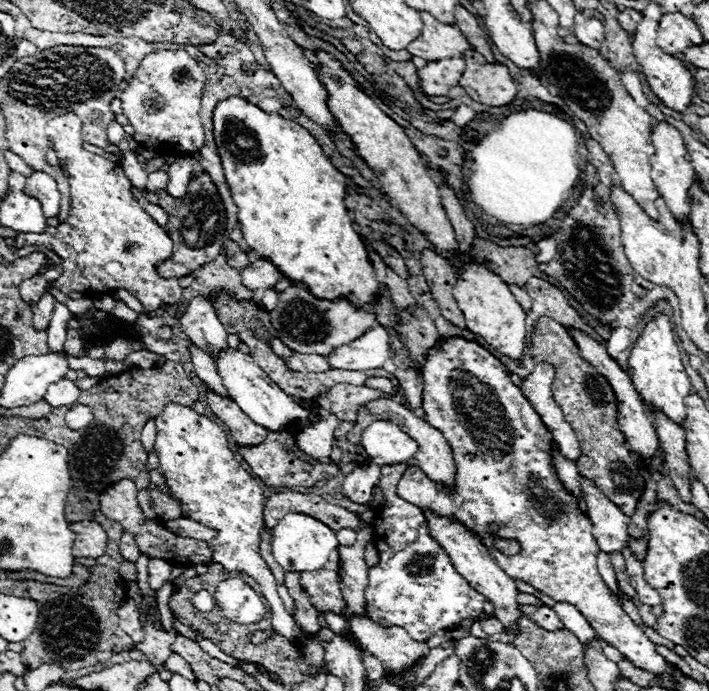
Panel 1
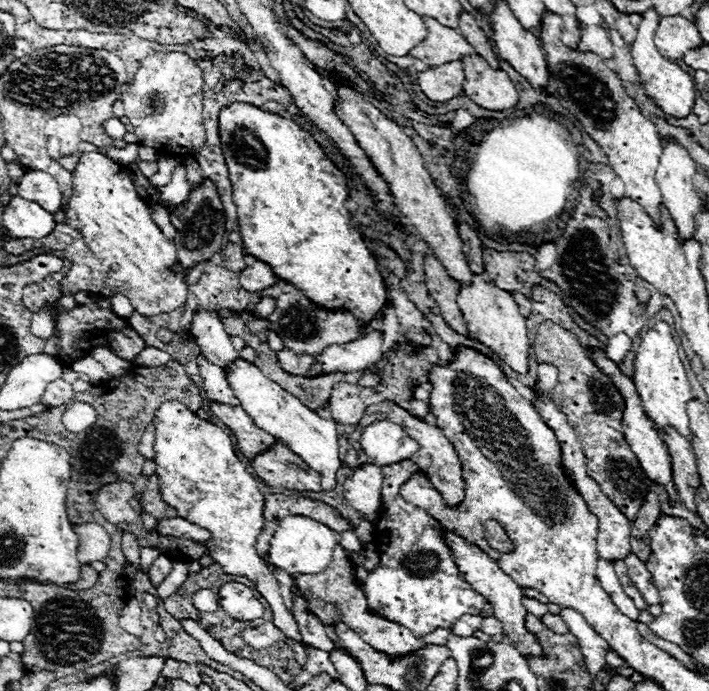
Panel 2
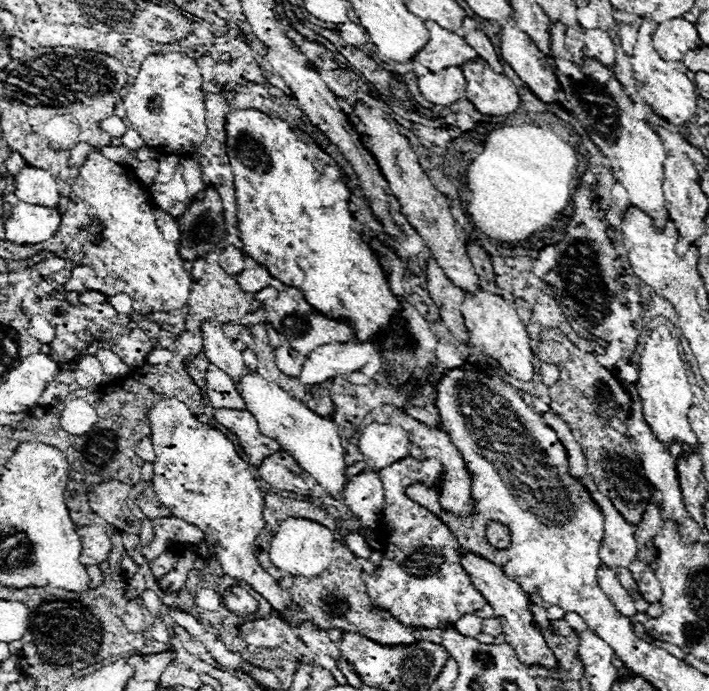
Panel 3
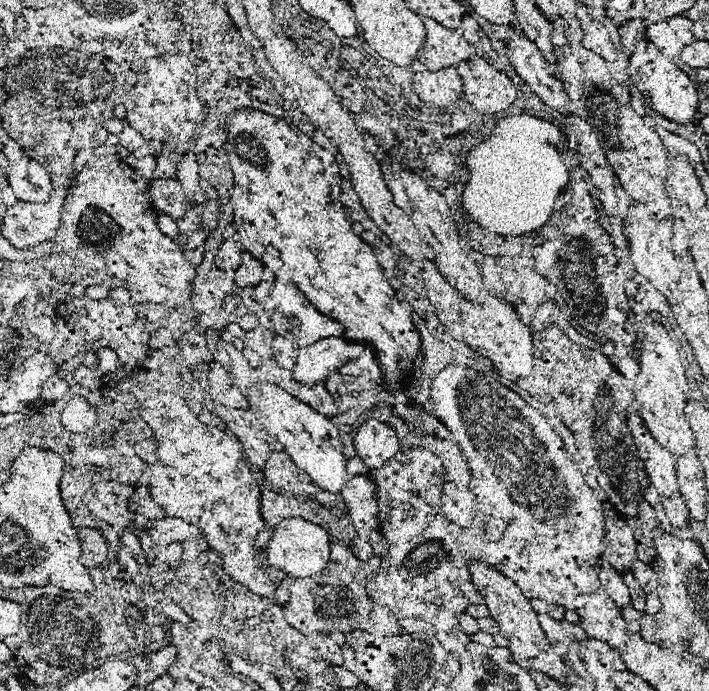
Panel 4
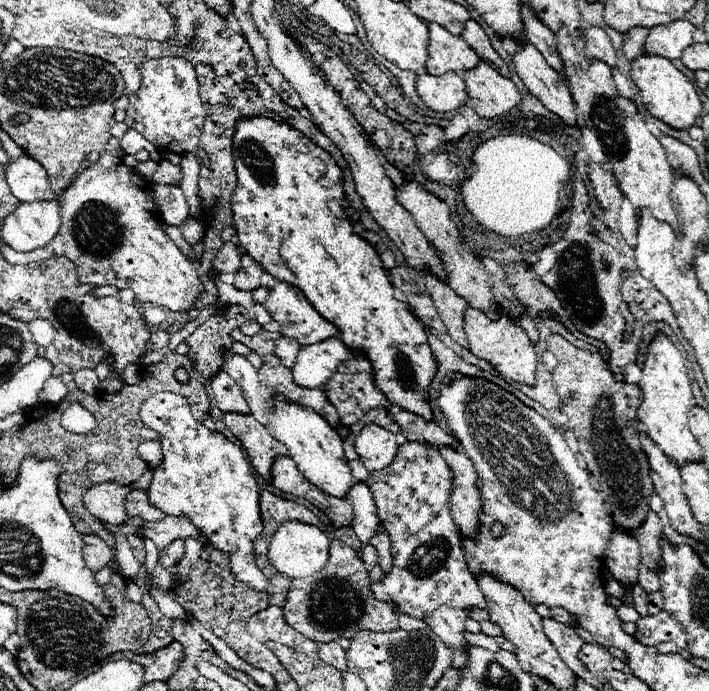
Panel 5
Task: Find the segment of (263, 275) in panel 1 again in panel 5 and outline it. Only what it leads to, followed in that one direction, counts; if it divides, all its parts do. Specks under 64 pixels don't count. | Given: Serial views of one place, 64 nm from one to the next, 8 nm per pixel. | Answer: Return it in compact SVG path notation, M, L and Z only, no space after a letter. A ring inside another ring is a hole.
M252 264L250 268L242 268L242 270L238 270L236 274L234 274L234 286L238 288L238 290L248 290L248 292L252 292L252 290L256 290L256 288L260 288L260 276L262 276L264 272L256 266L256 264Z

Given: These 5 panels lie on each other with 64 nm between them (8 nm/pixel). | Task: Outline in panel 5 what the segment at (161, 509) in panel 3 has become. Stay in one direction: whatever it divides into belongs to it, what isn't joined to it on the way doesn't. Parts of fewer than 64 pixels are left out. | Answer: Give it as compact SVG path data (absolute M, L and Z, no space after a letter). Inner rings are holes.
M132 490L128 492L128 498L126 498L126 514L130 518L142 518L144 522L158 522L162 520L162 512L158 508L154 508L146 496L144 490Z

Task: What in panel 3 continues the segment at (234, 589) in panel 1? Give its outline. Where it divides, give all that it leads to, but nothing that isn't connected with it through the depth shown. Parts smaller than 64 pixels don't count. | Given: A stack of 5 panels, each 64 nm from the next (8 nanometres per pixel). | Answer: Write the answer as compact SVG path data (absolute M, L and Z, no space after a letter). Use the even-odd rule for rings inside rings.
M230 586L224 590L222 594L224 598L224 606L230 610L230 612L236 612L240 616L246 616L246 614L254 614L256 612L256 600L242 588L242 586Z

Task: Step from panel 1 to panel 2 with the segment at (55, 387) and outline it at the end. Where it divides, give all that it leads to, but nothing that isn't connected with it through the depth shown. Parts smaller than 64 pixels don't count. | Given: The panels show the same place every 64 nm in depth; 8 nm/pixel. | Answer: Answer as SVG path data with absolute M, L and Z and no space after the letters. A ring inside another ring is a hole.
M54 380L54 382L50 382L48 384L48 388L46 388L46 392L44 392L44 396L42 396L42 404L46 404L46 406L62 406L62 404L68 404L68 402L72 402L74 400L74 388L72 388L72 384L68 384L66 380Z

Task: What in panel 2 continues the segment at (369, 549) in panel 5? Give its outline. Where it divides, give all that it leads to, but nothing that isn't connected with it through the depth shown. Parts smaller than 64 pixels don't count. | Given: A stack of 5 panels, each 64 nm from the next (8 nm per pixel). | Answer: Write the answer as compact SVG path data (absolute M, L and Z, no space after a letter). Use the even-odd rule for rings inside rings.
M344 530L340 532L340 546L346 548L346 550L354 550L354 552L360 552L360 540L358 536L354 534L354 530Z

